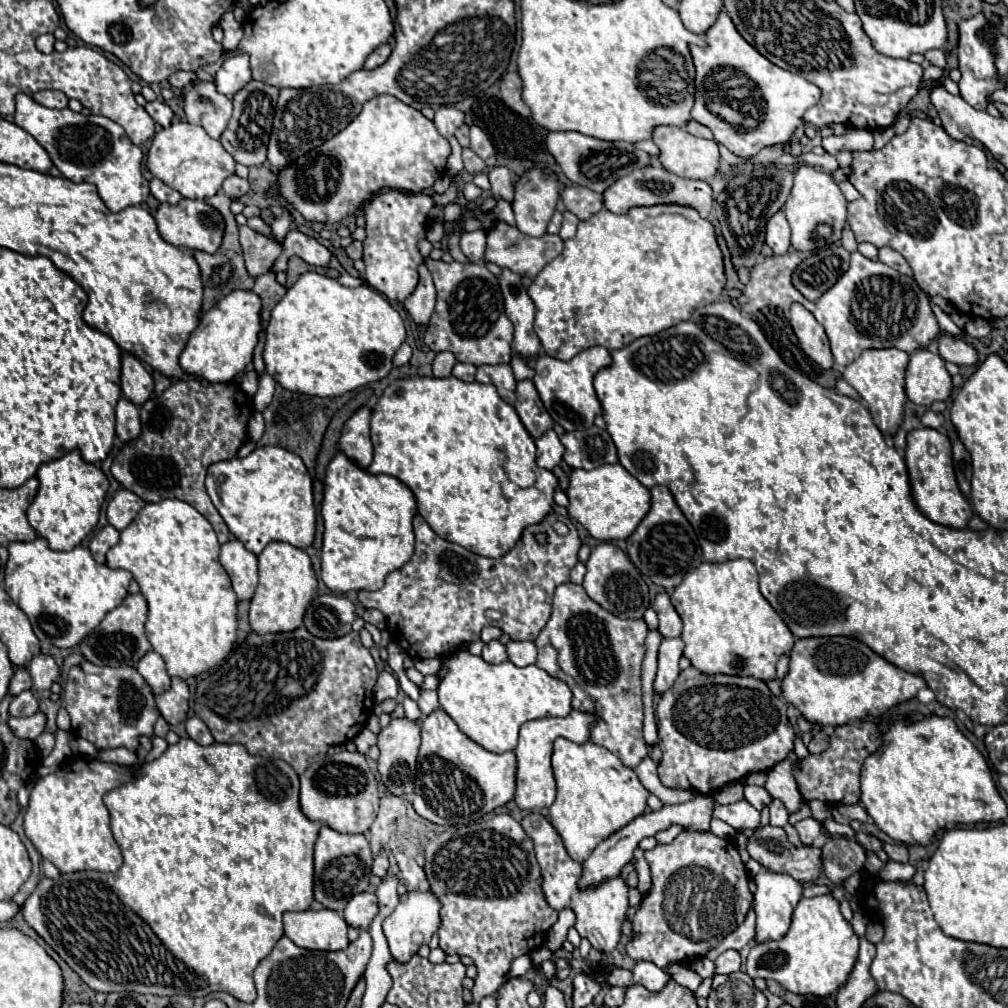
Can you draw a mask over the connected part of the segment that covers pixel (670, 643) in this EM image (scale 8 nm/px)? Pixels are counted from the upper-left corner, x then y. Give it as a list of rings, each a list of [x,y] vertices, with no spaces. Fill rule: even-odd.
[[[663,638],[659,646],[659,670],[655,678],[655,692],[665,692],[673,686],[679,676],[679,658],[683,656],[683,640],[681,638]]]

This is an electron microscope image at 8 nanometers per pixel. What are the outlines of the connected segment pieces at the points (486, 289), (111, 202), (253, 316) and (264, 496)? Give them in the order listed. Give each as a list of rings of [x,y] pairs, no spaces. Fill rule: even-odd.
[[[425,258],[425,266],[437,288],[437,306],[425,330],[425,344],[433,352],[453,352],[459,362],[473,366],[507,364],[513,356],[513,324],[505,316],[503,296],[497,278],[487,270],[485,262],[443,262]]]
[[[17,94],[15,124],[29,132],[51,156],[59,172],[73,182],[91,182],[111,212],[121,212],[127,206],[139,206],[147,200],[149,182],[141,174],[143,152],[135,146],[125,130],[105,116],[83,116],[69,108],[51,110],[37,104],[27,94]]]
[[[233,290],[221,298],[209,312],[201,316],[199,326],[189,336],[189,342],[179,358],[185,372],[207,382],[231,382],[253,360],[253,348],[259,342],[261,330],[261,298],[251,290]]]
[[[263,446],[263,448],[253,450],[245,458],[231,458],[231,460],[215,462],[209,466],[205,488],[213,506],[225,520],[229,532],[237,540],[241,540],[249,552],[261,554],[269,542],[289,542],[301,550],[313,544],[315,518],[317,518],[315,504],[313,504],[313,484],[299,456],[293,456],[291,452],[277,446]]]

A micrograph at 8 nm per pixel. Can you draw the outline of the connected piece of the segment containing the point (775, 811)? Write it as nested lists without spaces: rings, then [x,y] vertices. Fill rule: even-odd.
[[[773,800],[769,806],[769,824],[771,826],[785,826],[789,818],[789,812],[785,810],[781,800]]]

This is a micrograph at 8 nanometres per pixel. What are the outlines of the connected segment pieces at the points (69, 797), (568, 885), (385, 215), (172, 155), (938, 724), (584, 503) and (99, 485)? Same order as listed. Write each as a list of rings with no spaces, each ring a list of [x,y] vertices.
[[[71,758],[67,760],[57,772],[37,780],[37,784],[31,790],[29,796],[29,808],[25,812],[25,834],[27,838],[35,844],[35,848],[41,852],[45,860],[51,860],[61,874],[67,872],[77,872],[77,870],[99,870],[99,872],[115,872],[121,864],[121,848],[115,842],[109,826],[109,810],[103,804],[103,794],[119,788],[125,784],[129,778],[133,778],[140,768],[135,766],[124,766],[121,764],[111,764],[111,762],[101,762],[95,758]]]
[[[533,812],[521,820],[521,826],[529,834],[529,838],[535,842],[537,860],[539,860],[539,866],[543,872],[543,892],[545,892],[549,906],[555,910],[561,910],[561,908],[575,910],[575,914],[577,914],[575,928],[577,928],[579,936],[587,938],[597,952],[613,952],[621,940],[621,926],[627,918],[627,908],[629,908],[627,884],[623,882],[623,878],[617,876],[613,880],[607,880],[605,884],[601,884],[595,890],[577,888],[581,864],[569,858],[559,834],[549,824],[549,820],[545,816]]]
[[[383,190],[375,194],[369,202],[365,202],[365,232],[367,238],[363,240],[363,262],[365,262],[365,280],[371,288],[377,292],[385,294],[389,300],[403,302],[407,296],[413,294],[413,290],[419,284],[419,266],[423,264],[423,256],[419,252],[419,242],[425,238],[427,232],[427,220],[429,220],[429,210],[435,206],[433,196],[429,194],[411,194],[411,192],[401,192],[401,190]]]
[[[175,122],[155,134],[151,150],[147,154],[147,168],[155,178],[175,188],[183,198],[205,200],[221,190],[221,184],[227,176],[235,174],[235,160],[221,146],[221,142],[211,138],[201,126],[193,126],[189,122]]]
[[[903,716],[895,720],[895,724],[889,728],[889,732],[883,736],[883,746],[877,750],[873,756],[869,756],[861,768],[861,806],[867,810],[867,814],[875,820],[875,824],[893,840],[909,846],[929,846],[935,838],[935,834],[945,828],[947,824],[977,824],[977,822],[1001,822],[1007,818],[1007,804],[1001,798],[995,780],[991,776],[991,770],[985,762],[985,758],[977,752],[977,748],[963,736],[963,732],[957,728],[957,724],[951,718],[937,718],[937,716],[927,716],[917,720],[915,724],[903,724]]]
[[[605,464],[593,470],[573,470],[567,496],[569,516],[583,524],[593,538],[603,542],[627,540],[651,508],[649,490],[621,464]]]
[[[79,450],[65,454],[59,460],[41,464],[37,470],[39,492],[27,508],[29,524],[41,538],[49,542],[51,550],[73,550],[95,528],[101,512],[101,504],[109,490],[109,480],[103,470],[83,460]]]

